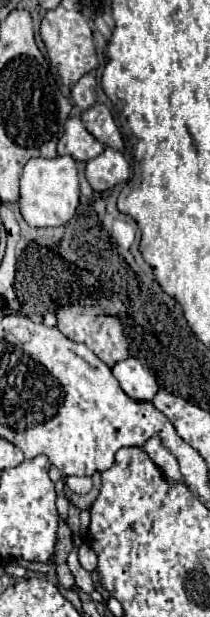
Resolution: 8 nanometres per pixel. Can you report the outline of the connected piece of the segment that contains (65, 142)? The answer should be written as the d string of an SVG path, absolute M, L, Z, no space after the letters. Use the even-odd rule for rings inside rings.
M73 116L65 122L65 132L59 140L59 156L63 154L69 154L73 156L75 160L83 160L83 162L89 162L93 160L95 156L99 156L101 152L105 150L103 144L99 144L83 126L81 118L79 116Z

